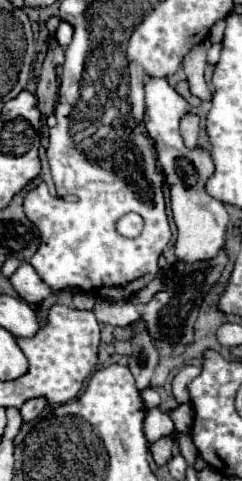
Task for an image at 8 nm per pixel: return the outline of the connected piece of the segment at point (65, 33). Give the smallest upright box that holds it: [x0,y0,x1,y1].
[55,21,73,47]

